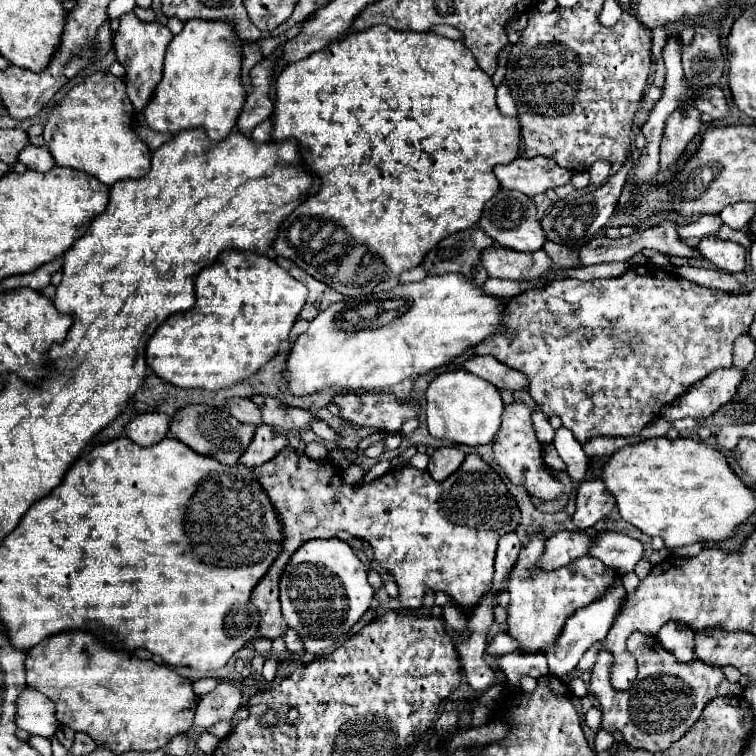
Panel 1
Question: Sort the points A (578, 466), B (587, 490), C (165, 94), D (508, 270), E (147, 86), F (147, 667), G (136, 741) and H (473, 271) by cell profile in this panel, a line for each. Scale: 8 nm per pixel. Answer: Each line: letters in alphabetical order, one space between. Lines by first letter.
A
B
C
D
E
F G
H

